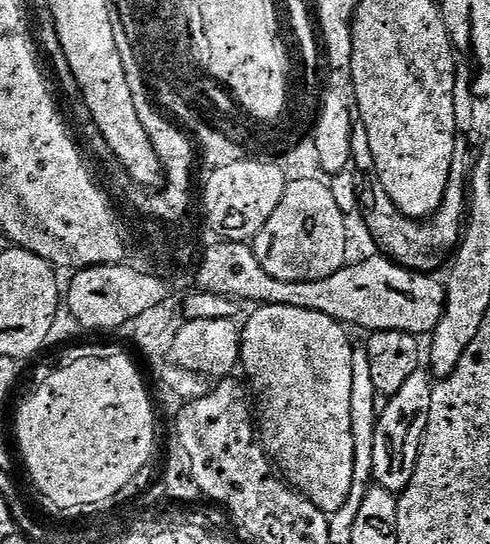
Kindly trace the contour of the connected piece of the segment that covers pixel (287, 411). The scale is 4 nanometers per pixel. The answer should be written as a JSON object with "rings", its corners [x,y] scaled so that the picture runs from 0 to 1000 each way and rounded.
{"rings":[[[531,561],[522,570],[529,572],[506,588],[504,599],[500,592],[492,607],[492,680],[504,686],[502,700],[514,719],[537,717],[537,737],[533,739],[545,739],[545,798],[553,798],[553,805],[561,805],[561,798],[569,798],[569,790],[578,790],[578,798],[569,798],[569,805],[578,805],[578,813],[586,813],[586,820],[578,820],[578,827],[569,827],[569,835],[578,835],[578,857],[586,857],[586,864],[594,864],[594,849],[602,849],[602,886],[610,886],[602,899],[608,901],[612,893],[618,893],[612,908],[620,908],[659,945],[686,949],[684,945],[696,943],[706,934],[708,921],[716,915],[716,899],[724,893],[724,862],[729,862],[720,809],[720,765],[716,763],[720,629],[708,623],[708,614],[700,608],[702,601],[694,594],[680,590],[678,585],[655,574],[631,574],[622,566],[541,561]]]}

